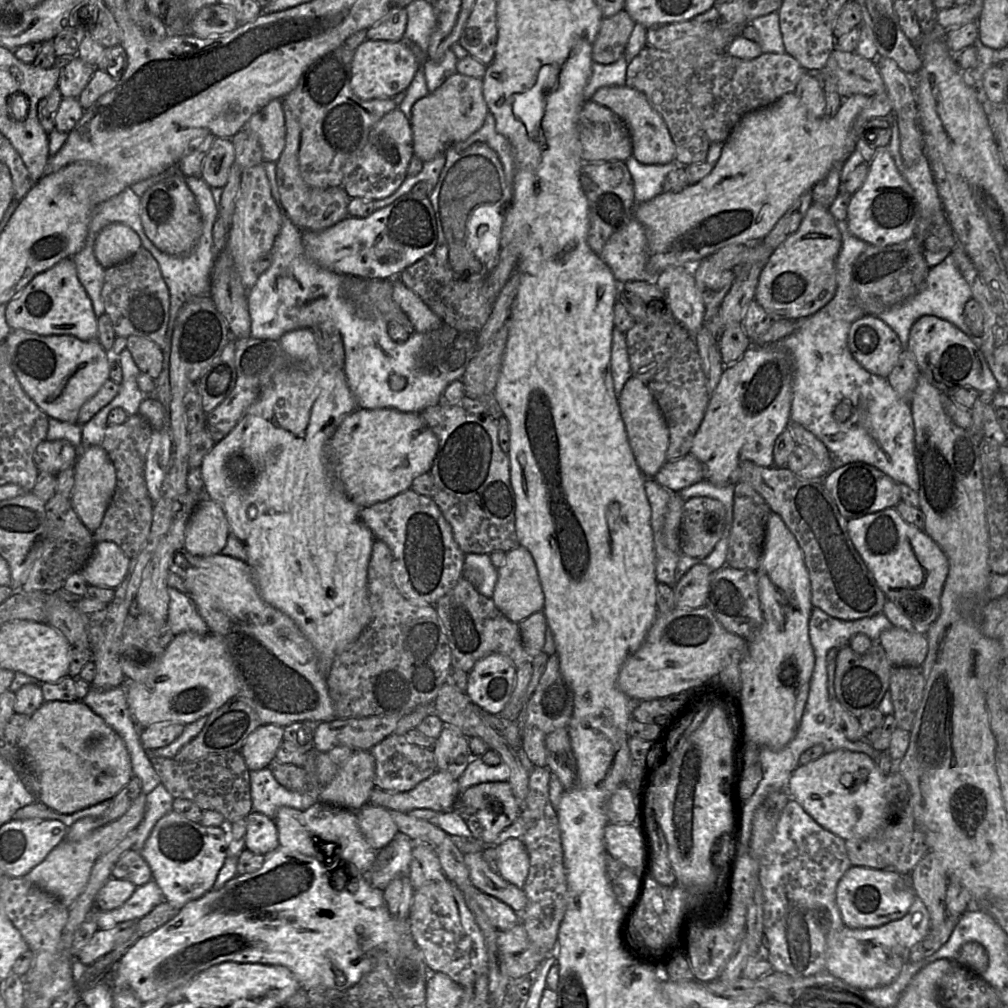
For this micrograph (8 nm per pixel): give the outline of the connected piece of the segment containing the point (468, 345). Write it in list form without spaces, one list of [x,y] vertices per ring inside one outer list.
[[[283,205],[278,207],[281,210],[282,224],[270,251],[271,265],[258,277],[248,295],[250,336],[278,341],[286,332],[331,323],[340,332],[343,340],[344,372],[357,409],[394,409],[404,413],[420,413],[428,407],[439,404],[444,390],[450,383],[461,380],[470,360],[477,353],[477,339],[474,336],[478,333],[460,333],[443,323],[435,331],[413,332],[405,342],[393,341],[387,331],[388,322],[384,318],[359,311],[347,297],[346,280],[359,277],[337,274],[322,269],[311,261],[302,244],[302,231],[292,223]]]

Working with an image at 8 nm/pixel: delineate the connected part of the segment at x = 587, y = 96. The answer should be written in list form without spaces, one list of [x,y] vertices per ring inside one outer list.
[[[625,56],[611,64],[593,61],[591,76],[583,92],[584,100],[591,100],[593,94],[601,87],[626,85],[628,64]]]

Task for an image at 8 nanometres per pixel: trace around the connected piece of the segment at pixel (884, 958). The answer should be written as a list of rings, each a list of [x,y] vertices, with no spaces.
[[[916,895],[909,912],[899,920],[877,928],[852,929],[844,926],[828,943],[826,971],[861,991],[888,985],[909,961],[912,948],[930,931],[929,911]]]

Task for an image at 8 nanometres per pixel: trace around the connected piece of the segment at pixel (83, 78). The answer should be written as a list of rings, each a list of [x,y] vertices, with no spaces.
[[[77,55],[73,56],[61,70],[58,88],[62,97],[78,98],[95,70],[96,66],[81,60]]]

